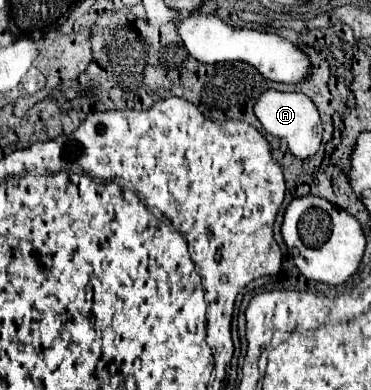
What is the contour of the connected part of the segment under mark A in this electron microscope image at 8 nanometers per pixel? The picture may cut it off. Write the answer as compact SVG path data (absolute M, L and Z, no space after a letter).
M266 90L254 102L254 114L268 134L286 140L288 150L294 156L304 160L304 158L310 158L318 152L320 140L322 140L322 120L320 120L316 106L312 104L312 100L306 94Z

